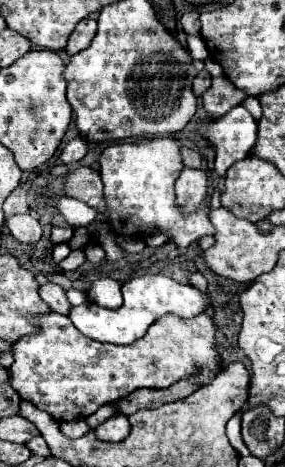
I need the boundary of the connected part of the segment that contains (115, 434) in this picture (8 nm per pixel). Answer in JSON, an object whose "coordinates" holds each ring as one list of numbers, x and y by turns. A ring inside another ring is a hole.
{"coordinates":[[117,414,109,420,105,420,99,428,95,428,95,436,103,442,121,442,129,436,129,422,127,416]]}

